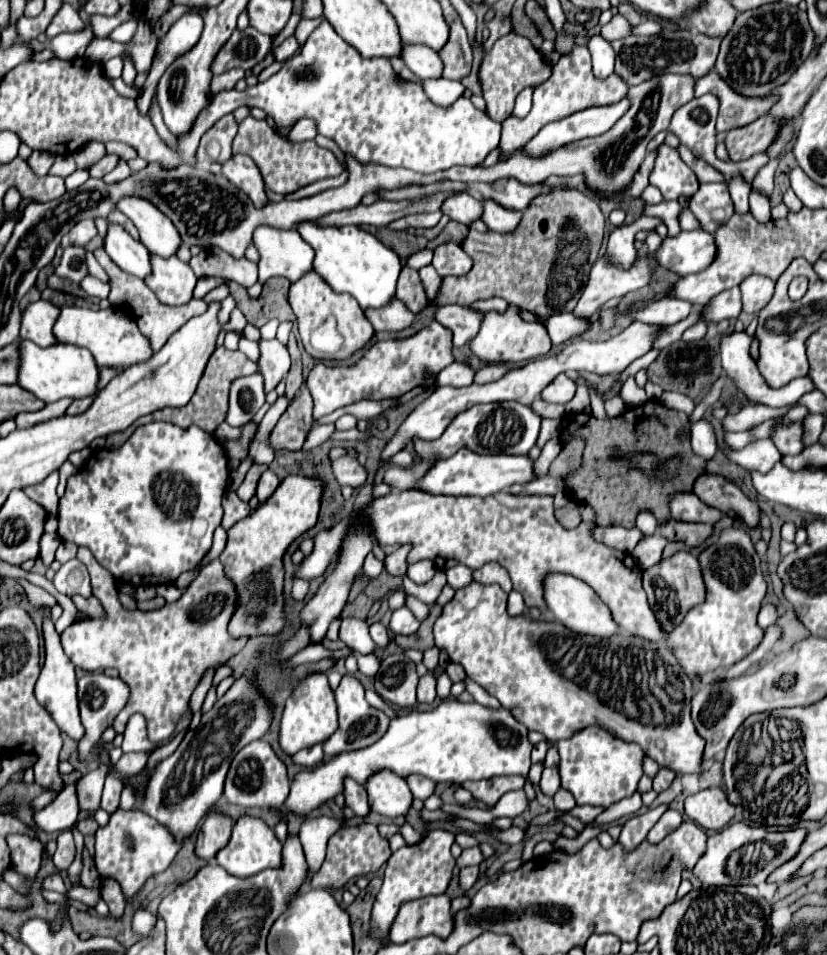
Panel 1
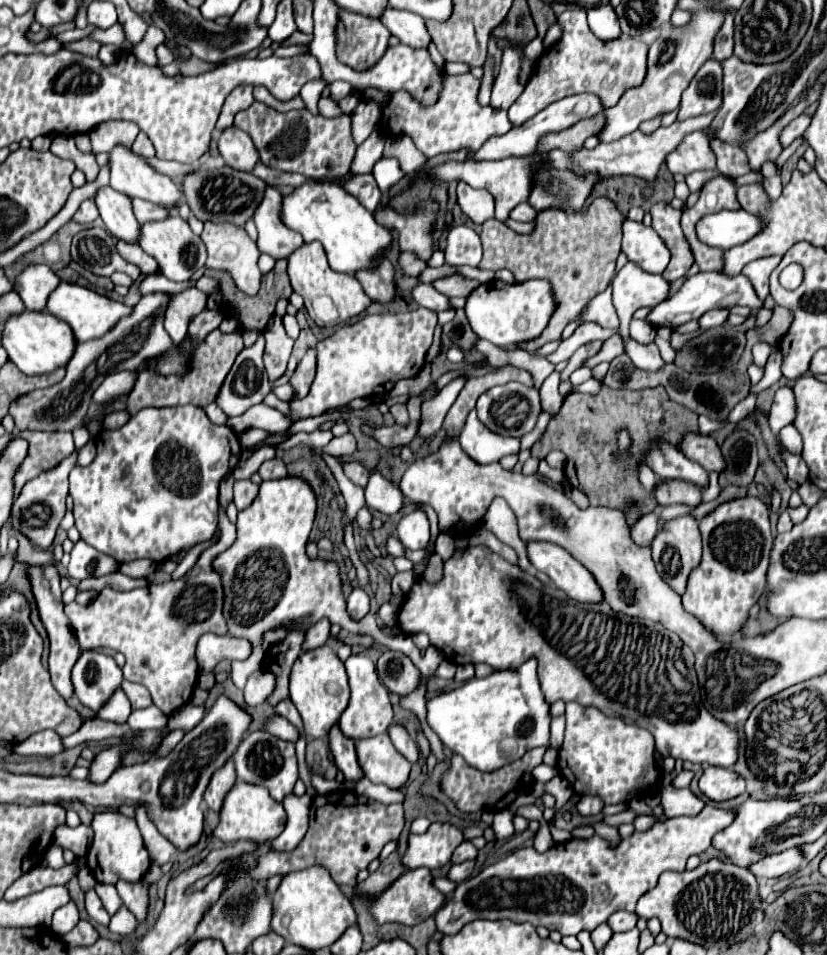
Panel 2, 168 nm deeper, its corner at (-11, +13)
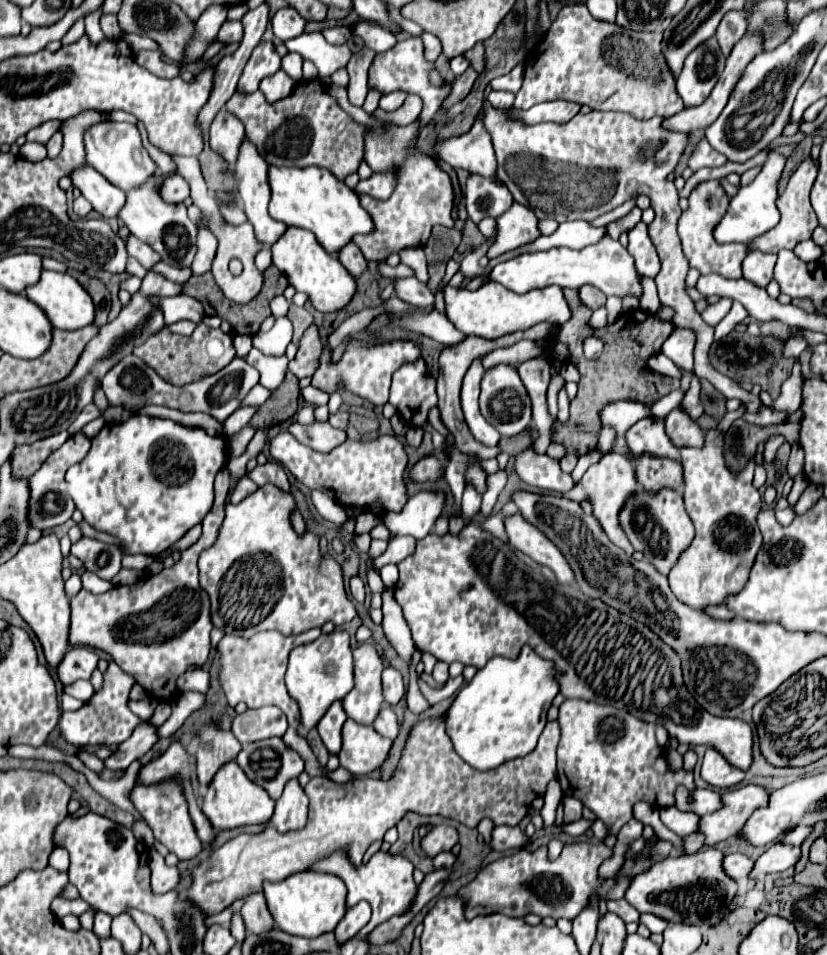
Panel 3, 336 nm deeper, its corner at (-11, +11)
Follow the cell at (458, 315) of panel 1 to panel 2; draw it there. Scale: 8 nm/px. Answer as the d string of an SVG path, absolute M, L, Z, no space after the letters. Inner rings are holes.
M419 284L413 288L413 298L419 306L423 308L429 308L429 310L451 310L451 302L447 296L443 296L441 292L437 292L431 284Z

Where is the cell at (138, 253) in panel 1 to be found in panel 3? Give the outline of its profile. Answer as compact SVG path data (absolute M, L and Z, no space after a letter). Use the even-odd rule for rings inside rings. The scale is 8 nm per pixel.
M83 164L75 168L69 174L73 186L91 202L91 206L101 214L101 216L117 216L119 210L123 208L125 202L125 192L115 188L111 182L107 182L95 168L89 164Z

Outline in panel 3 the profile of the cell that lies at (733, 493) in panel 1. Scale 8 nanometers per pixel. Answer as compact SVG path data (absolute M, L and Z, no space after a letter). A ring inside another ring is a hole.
M675 408L665 416L665 428L667 428L669 440L677 448L683 448L683 446L701 448L703 446L705 432L699 428L695 420L691 420L691 416L683 408Z

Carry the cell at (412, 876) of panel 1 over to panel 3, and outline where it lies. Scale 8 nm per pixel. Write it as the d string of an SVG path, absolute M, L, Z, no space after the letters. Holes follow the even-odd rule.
M435 826L421 842L425 854L429 858L433 858L437 852L445 852L445 850L451 850L455 844L459 842L459 834L453 826Z

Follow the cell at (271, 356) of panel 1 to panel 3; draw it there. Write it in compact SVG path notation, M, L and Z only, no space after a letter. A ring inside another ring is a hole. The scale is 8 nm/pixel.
M253 348L245 356L245 360L247 360L247 364L251 364L253 368L259 370L259 384L261 386L275 390L283 382L285 372L287 372L287 356L265 356Z

